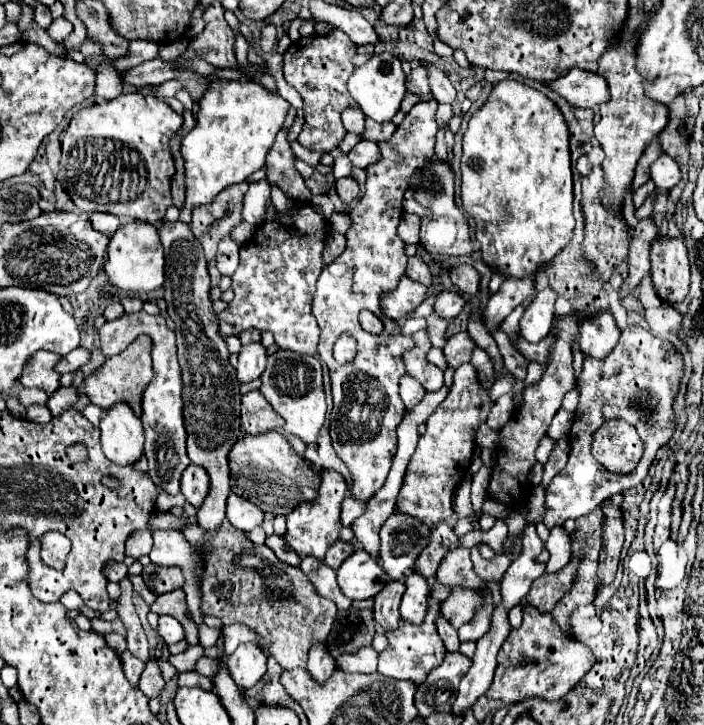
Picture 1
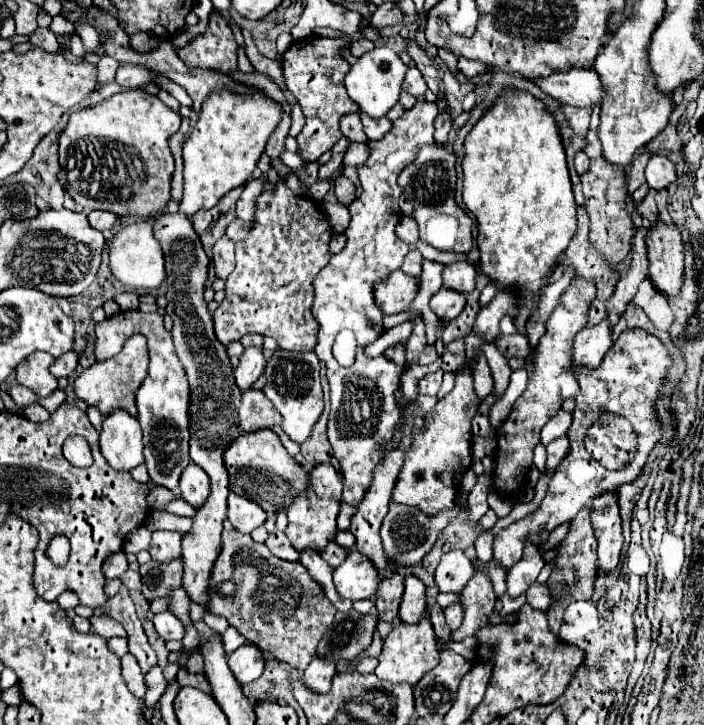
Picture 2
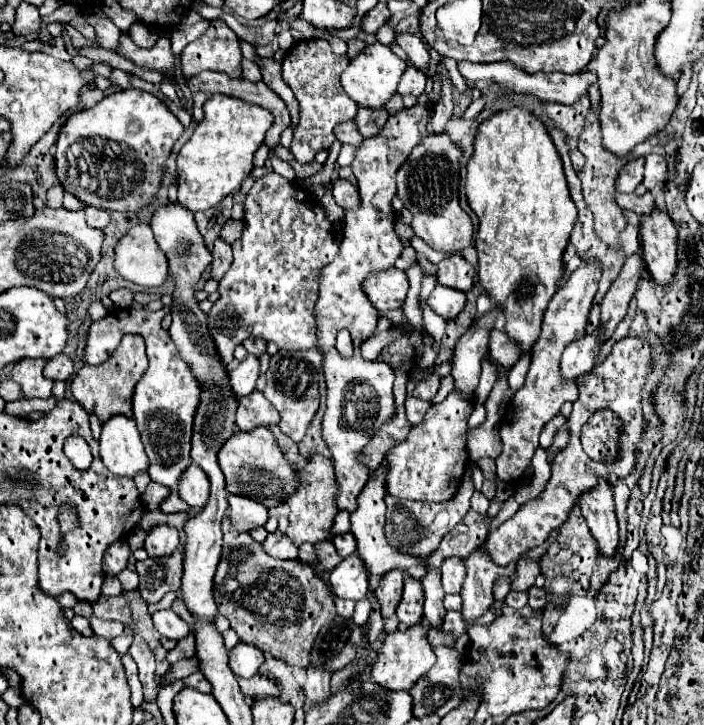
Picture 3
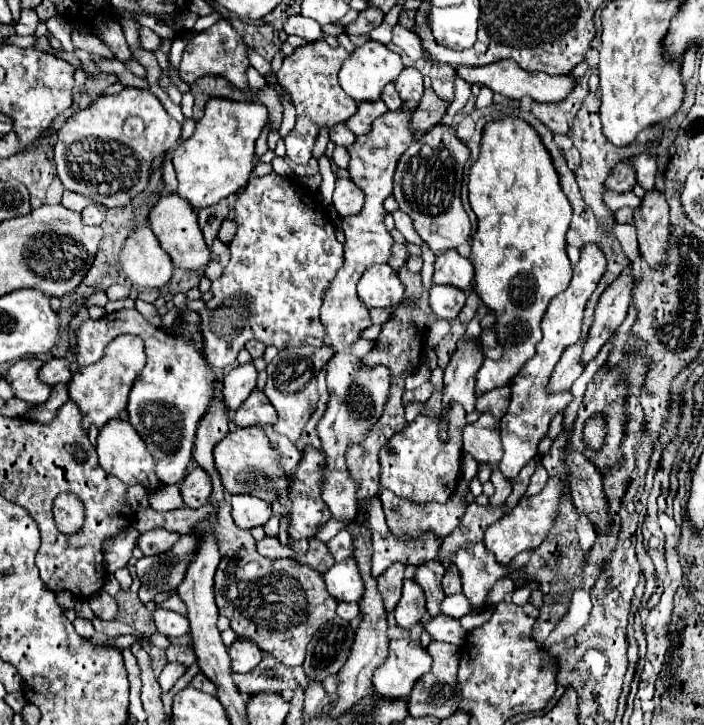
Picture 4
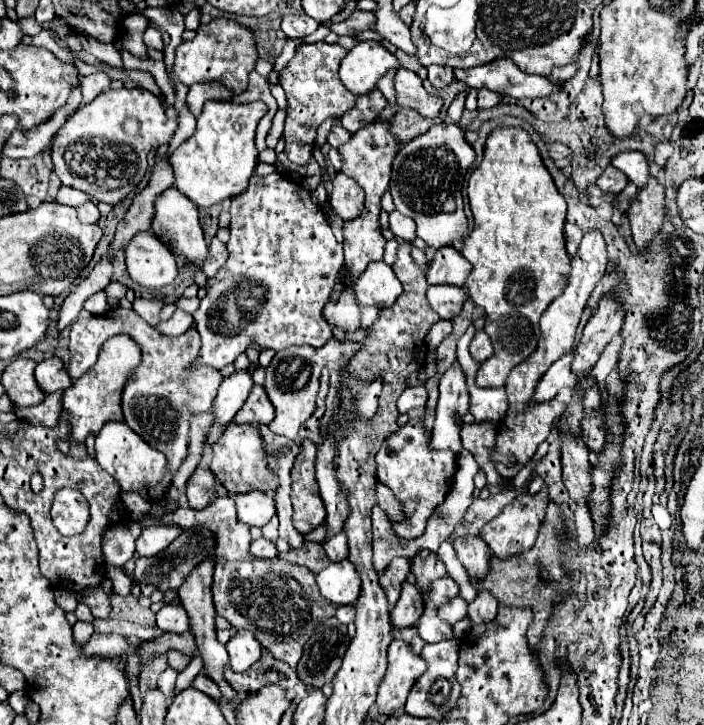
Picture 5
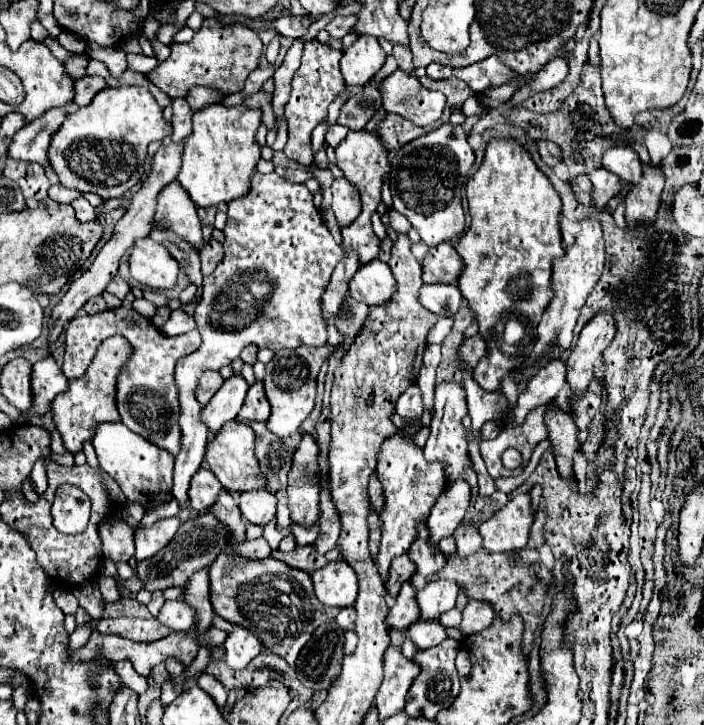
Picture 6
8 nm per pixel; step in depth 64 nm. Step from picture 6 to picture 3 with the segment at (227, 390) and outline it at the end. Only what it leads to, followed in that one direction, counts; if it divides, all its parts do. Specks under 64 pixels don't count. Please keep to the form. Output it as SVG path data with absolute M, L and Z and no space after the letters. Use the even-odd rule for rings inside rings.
M248 354L246 360L240 362L238 368L228 372L230 388L236 398L244 398L254 390L256 380L258 380L258 372L260 372L260 364L258 364L258 358L252 354Z

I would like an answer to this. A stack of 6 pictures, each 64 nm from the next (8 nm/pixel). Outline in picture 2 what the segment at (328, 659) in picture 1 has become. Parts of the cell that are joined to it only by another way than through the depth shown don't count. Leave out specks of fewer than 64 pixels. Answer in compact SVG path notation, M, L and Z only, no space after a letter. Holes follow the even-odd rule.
M314 660L304 670L304 684L316 694L326 694L332 684L332 676L336 674L336 666L330 660Z

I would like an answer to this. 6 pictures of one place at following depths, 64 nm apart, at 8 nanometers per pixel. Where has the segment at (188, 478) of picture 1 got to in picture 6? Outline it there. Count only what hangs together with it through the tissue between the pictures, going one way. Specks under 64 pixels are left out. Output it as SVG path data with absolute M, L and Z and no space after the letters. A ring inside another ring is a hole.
M200 468L194 478L192 478L192 484L190 484L190 508L196 510L196 512L202 512L202 510L208 510L218 494L222 490L222 484L220 480L206 468Z

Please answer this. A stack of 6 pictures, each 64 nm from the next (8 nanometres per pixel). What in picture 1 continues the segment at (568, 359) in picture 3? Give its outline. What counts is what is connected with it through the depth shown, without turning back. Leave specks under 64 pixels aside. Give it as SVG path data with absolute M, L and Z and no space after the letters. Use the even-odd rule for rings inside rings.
M602 312L580 326L580 352L588 358L602 360L618 342L620 330L610 312Z

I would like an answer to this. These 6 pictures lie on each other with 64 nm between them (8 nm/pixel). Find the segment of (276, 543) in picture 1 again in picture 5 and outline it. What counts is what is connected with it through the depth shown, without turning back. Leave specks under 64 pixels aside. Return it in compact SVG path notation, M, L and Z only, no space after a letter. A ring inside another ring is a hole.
M258 538L250 544L250 554L256 558L274 558L274 556L278 556L278 550L270 540Z

